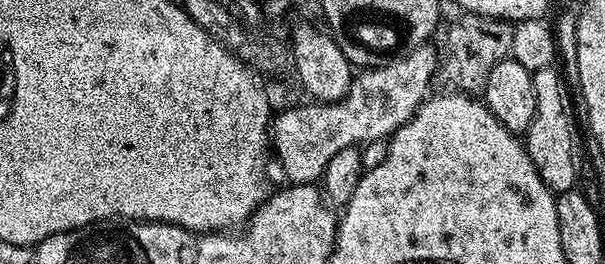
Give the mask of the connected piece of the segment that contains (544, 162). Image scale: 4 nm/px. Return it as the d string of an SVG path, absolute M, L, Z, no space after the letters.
M555 66L533 71L532 80L534 81L534 121L530 121L526 132L528 156L530 161L534 161L534 169L538 173L538 177L542 177L542 181L553 193L571 191L577 186L576 151L578 155L578 132L576 120L578 113L572 104L572 93L569 84L564 82L563 74Z

